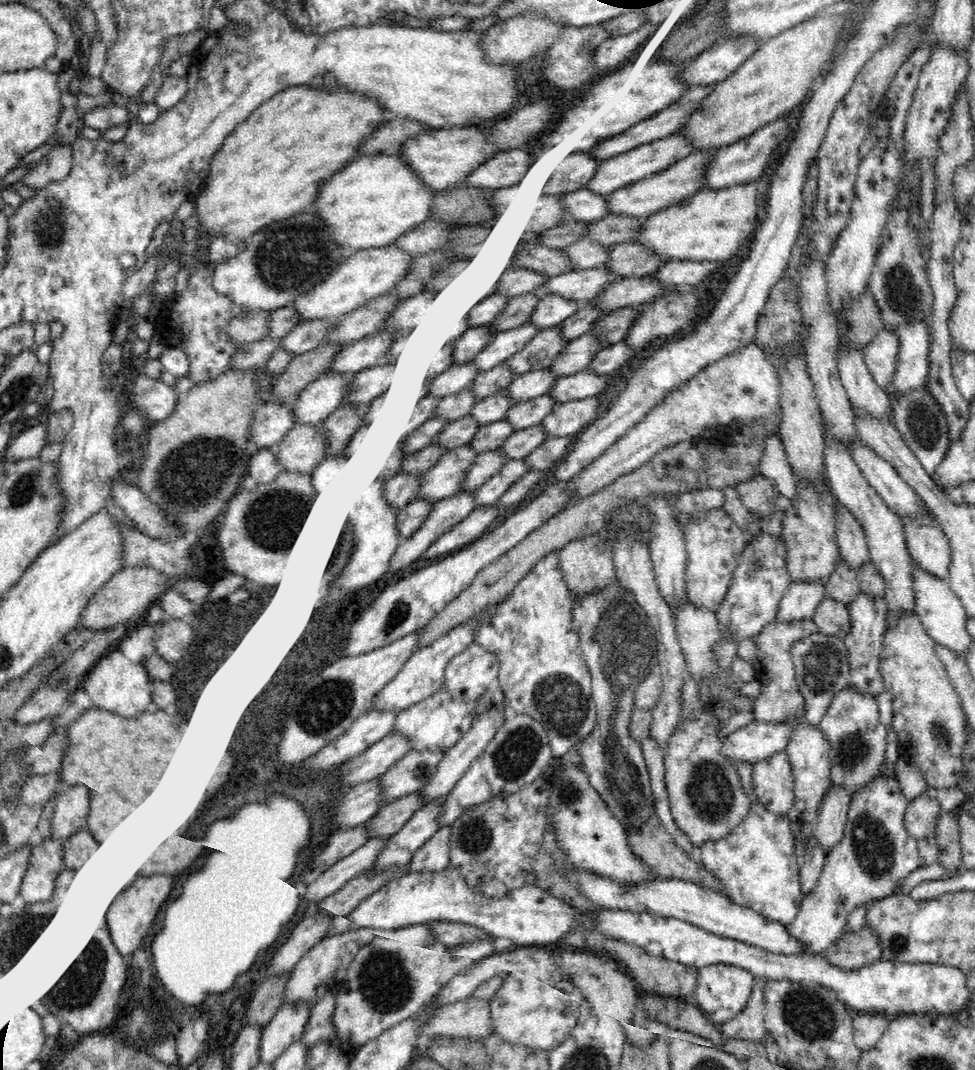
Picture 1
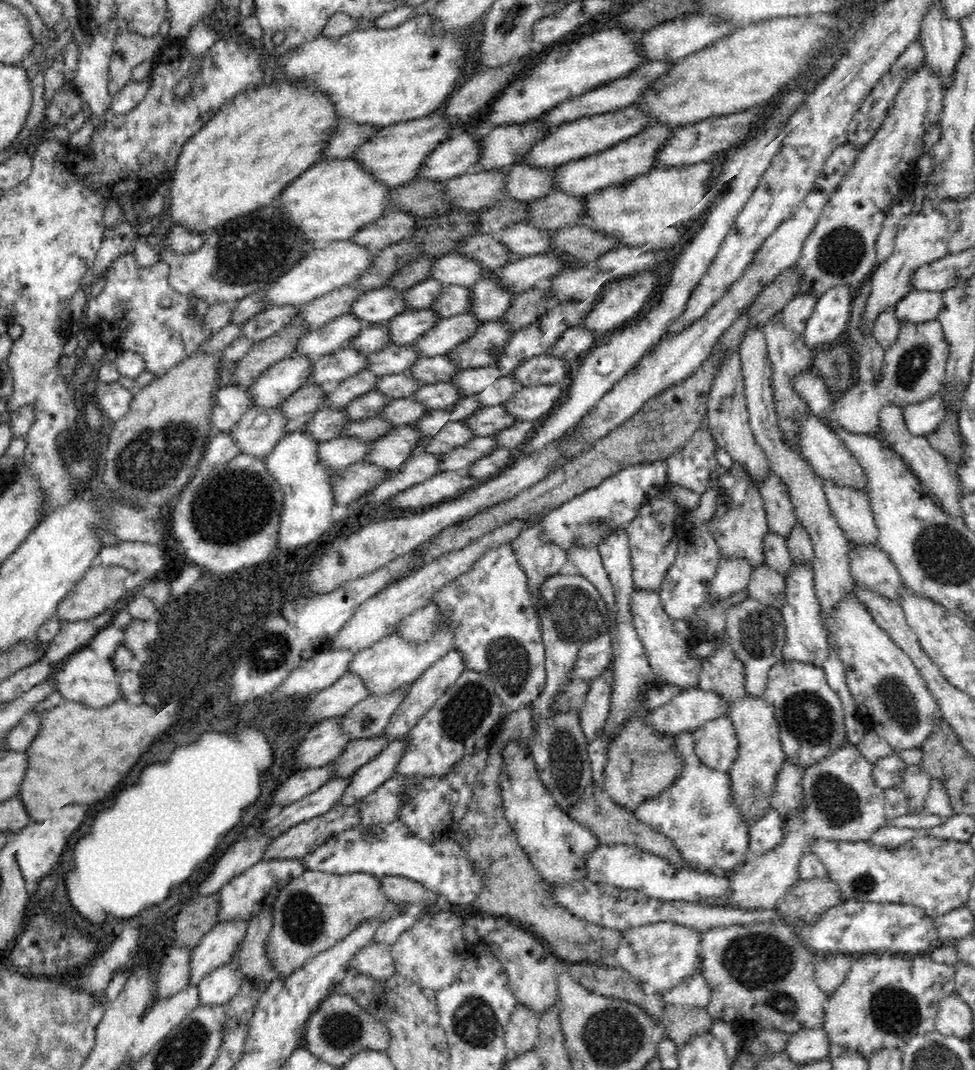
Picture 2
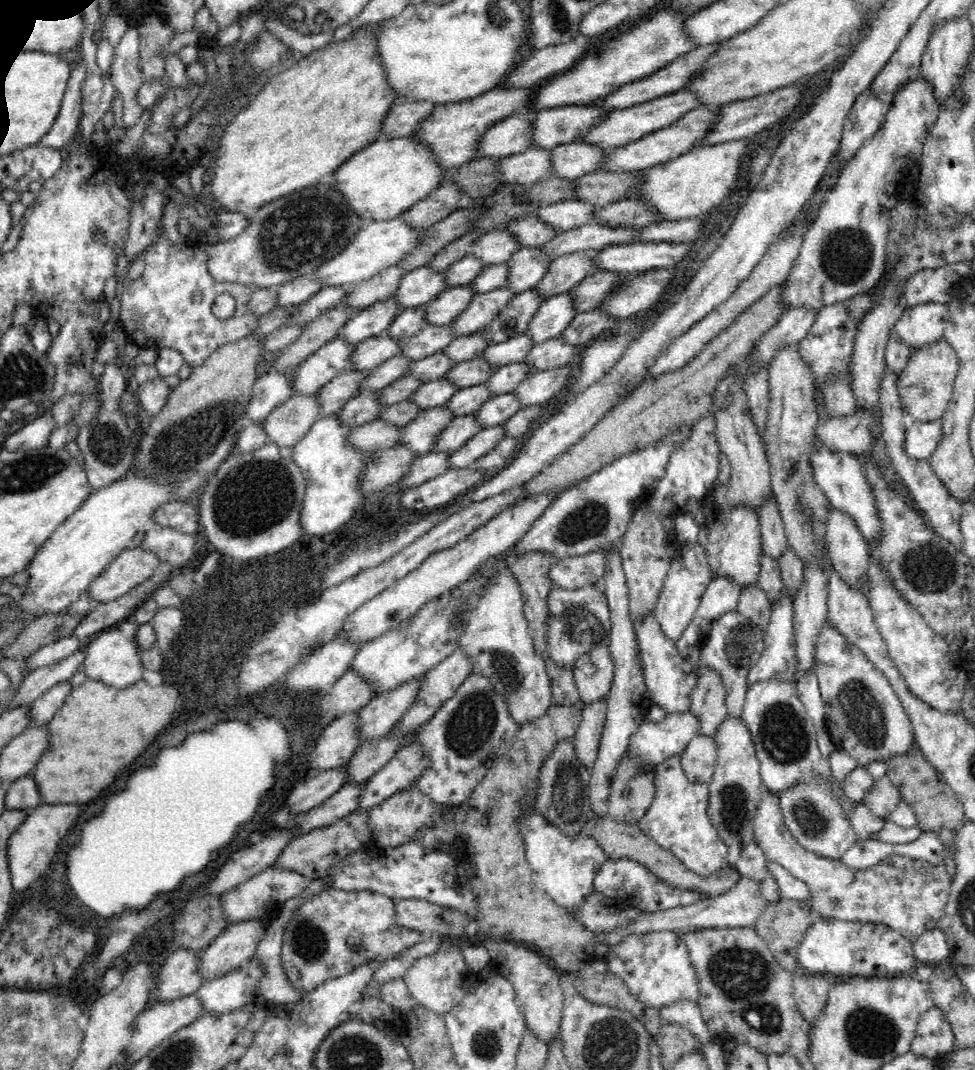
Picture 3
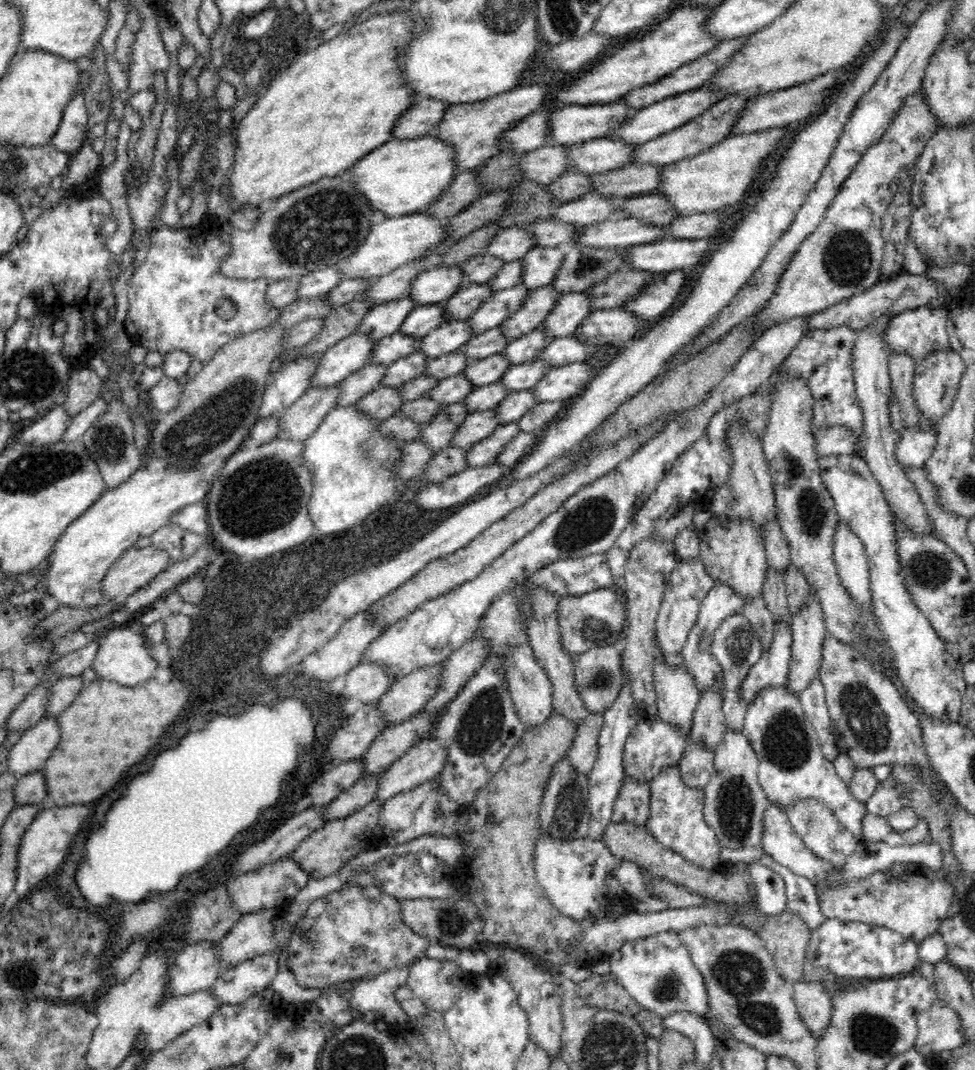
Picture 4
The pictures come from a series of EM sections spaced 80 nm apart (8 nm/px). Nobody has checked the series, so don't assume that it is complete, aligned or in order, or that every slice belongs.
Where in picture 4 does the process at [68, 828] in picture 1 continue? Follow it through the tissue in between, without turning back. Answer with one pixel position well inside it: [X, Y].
[27, 755]

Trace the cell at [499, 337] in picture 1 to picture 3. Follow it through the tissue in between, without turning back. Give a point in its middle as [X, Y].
[484, 308]

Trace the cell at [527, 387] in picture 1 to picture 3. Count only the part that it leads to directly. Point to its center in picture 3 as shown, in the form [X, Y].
[503, 354]

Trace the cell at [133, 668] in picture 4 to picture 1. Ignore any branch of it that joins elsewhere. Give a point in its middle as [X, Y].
[117, 685]

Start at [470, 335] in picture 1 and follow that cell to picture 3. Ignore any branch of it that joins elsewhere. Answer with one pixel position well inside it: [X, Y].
[452, 302]

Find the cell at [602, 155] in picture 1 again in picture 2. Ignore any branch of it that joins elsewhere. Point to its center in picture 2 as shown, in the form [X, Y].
[624, 92]

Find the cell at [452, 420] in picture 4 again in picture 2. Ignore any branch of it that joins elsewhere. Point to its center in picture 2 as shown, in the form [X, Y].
[389, 453]

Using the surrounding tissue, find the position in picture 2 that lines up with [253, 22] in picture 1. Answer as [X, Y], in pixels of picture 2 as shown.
[208, 29]

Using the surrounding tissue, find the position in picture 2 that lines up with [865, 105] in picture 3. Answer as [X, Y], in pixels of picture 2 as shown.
[868, 114]

